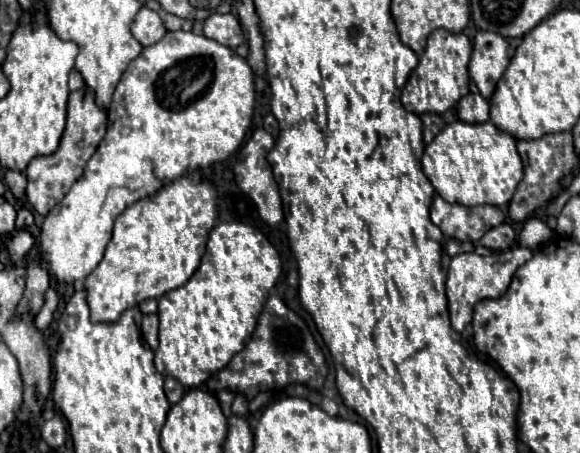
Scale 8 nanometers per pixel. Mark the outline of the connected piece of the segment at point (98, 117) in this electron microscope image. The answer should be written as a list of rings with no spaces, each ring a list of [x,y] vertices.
[[[82,86],[76,92],[70,92],[70,100],[68,100],[68,120],[66,120],[66,130],[64,136],[60,140],[60,146],[54,154],[50,156],[38,156],[34,158],[28,168],[26,168],[26,178],[28,178],[28,186],[26,186],[26,198],[32,204],[32,208],[46,216],[70,190],[70,186],[82,176],[82,170],[88,162],[88,158],[96,152],[100,140],[104,138],[106,130],[106,112],[100,110],[94,102],[94,94],[90,88]]]

